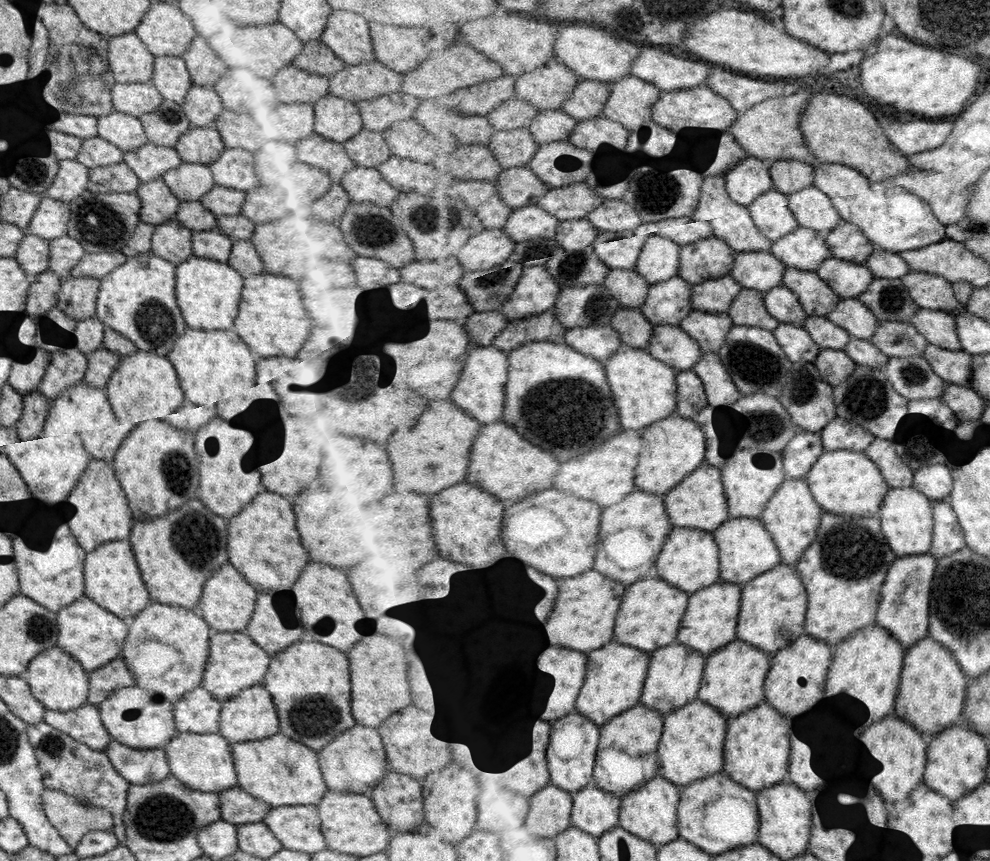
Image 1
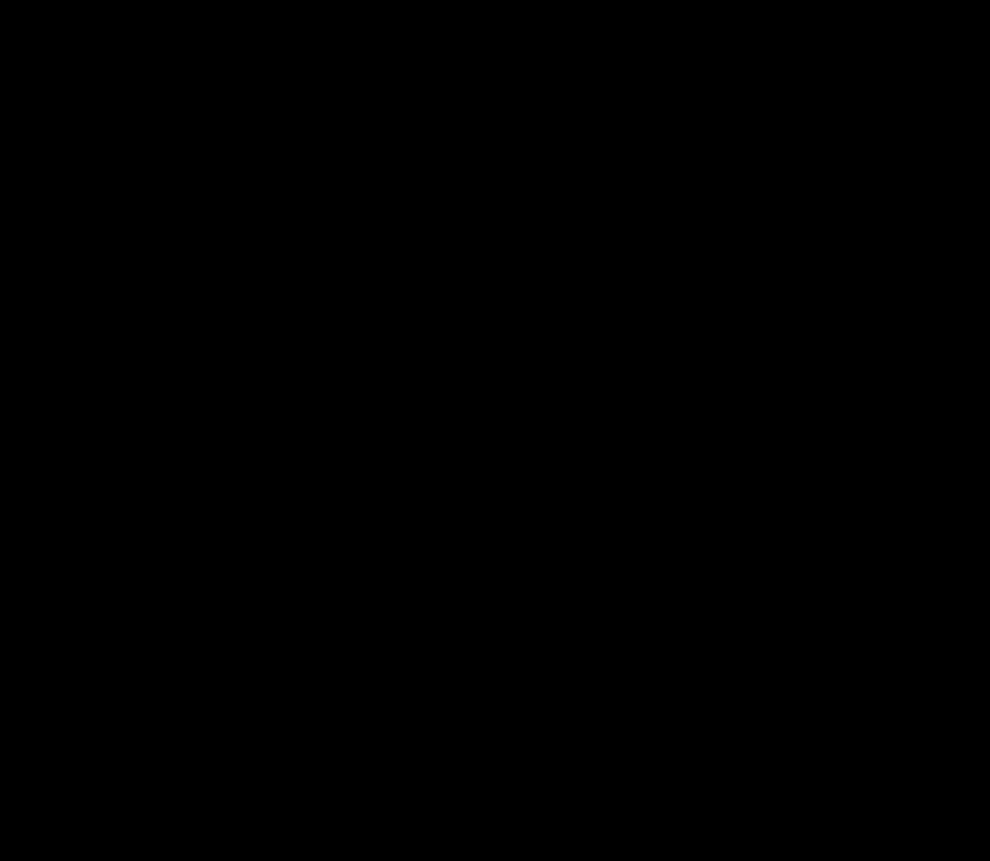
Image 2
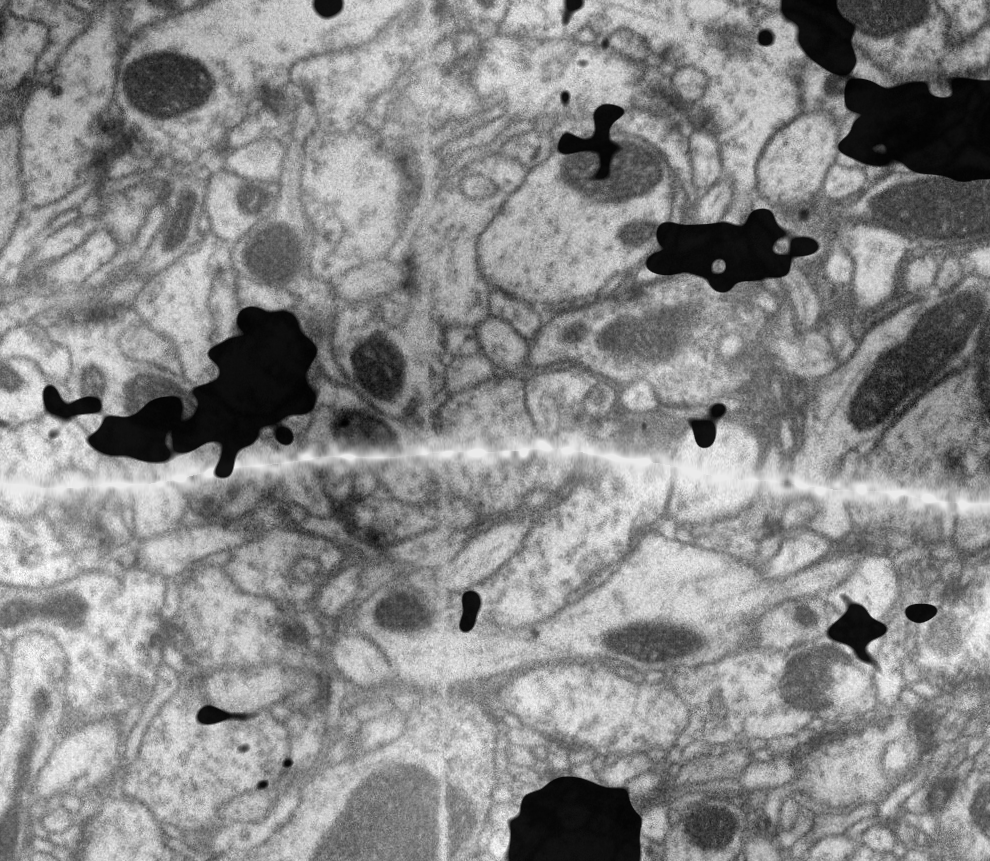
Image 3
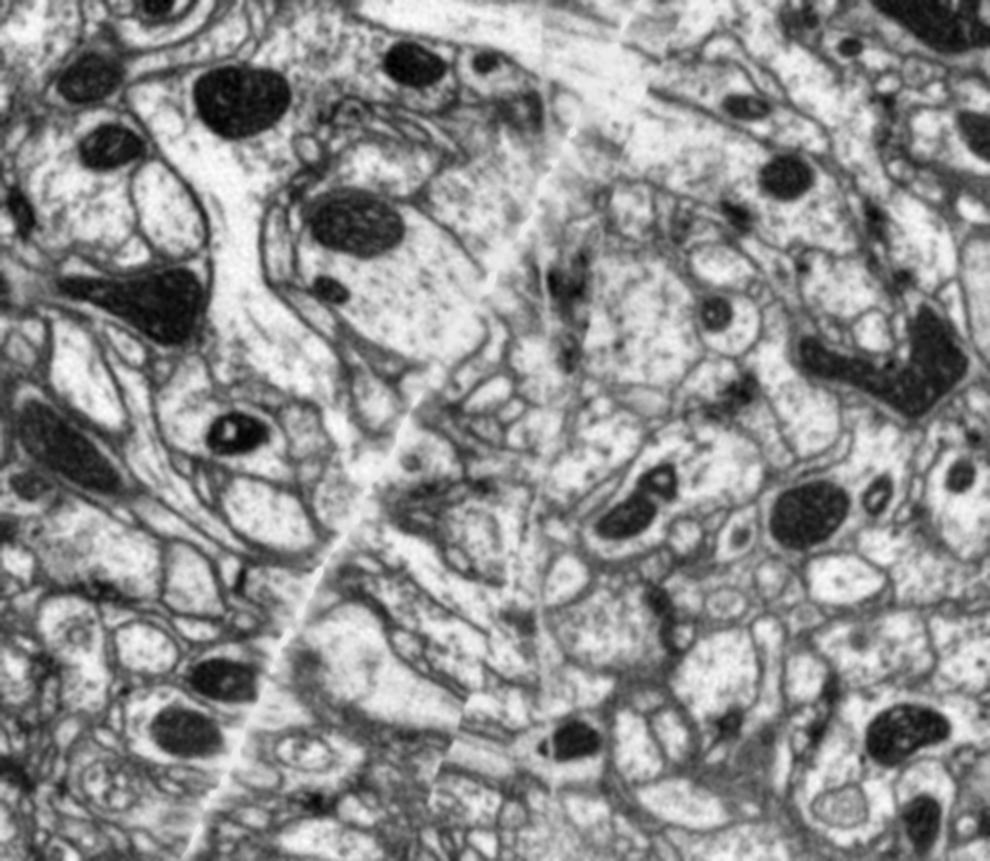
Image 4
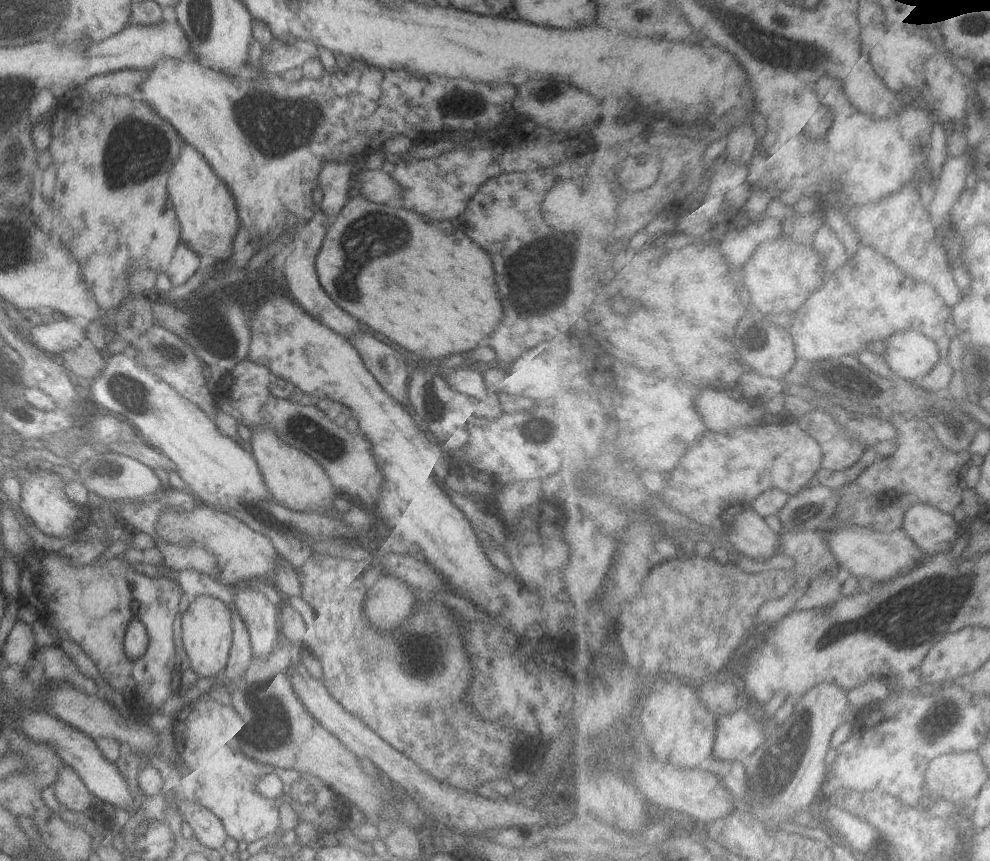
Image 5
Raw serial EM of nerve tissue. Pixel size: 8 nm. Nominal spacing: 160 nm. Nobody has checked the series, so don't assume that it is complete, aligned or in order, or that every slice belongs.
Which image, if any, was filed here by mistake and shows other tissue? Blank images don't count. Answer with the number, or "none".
1

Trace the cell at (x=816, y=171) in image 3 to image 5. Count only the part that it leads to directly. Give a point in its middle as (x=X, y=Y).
(x=205, y=216)

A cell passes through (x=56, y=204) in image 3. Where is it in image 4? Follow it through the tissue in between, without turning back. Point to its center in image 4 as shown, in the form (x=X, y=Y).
(x=952, y=296)

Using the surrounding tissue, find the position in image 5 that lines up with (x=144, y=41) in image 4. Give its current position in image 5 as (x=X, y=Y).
(x=189, y=43)

